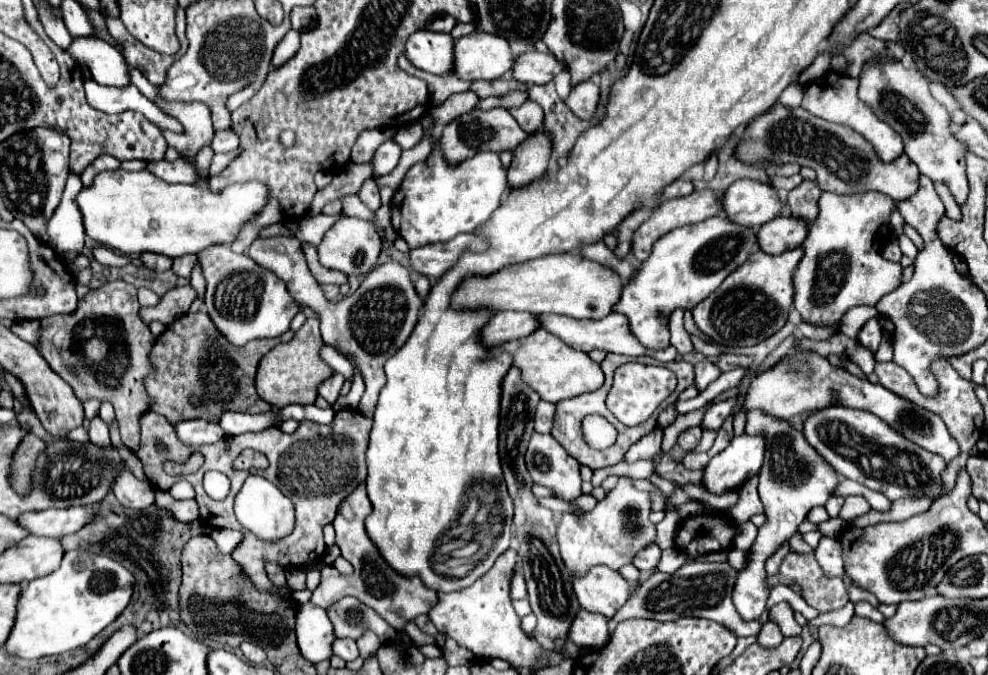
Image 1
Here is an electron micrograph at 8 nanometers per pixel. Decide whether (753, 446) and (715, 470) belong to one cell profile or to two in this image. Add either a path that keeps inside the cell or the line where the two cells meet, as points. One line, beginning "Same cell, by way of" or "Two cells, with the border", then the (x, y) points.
Same cell, by way of (734, 456)

